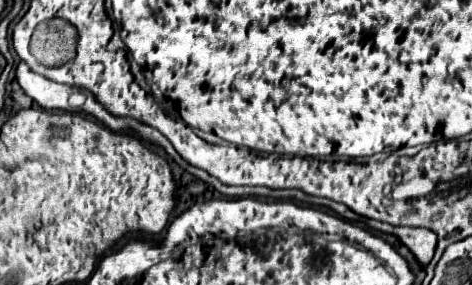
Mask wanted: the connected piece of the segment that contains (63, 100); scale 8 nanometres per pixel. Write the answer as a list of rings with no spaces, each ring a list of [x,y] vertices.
[[[20,63],[16,69],[16,79],[20,83],[20,87],[26,91],[28,97],[32,97],[42,109],[62,109],[68,111],[68,97],[78,91],[72,87],[66,87],[62,83],[54,83],[34,71],[30,71],[26,67],[26,63]]]

